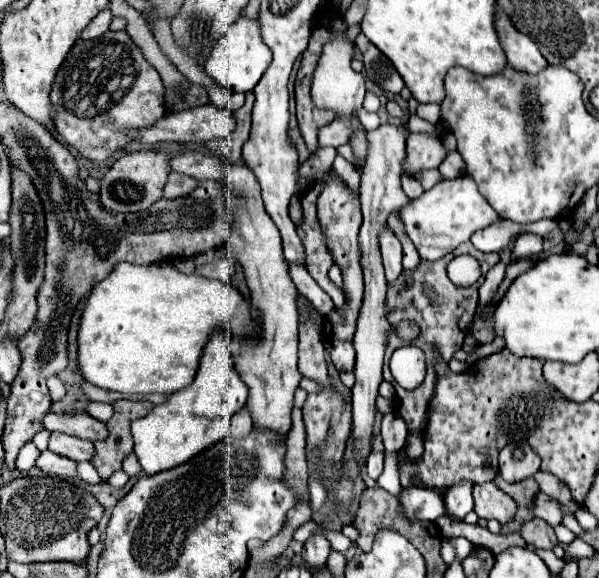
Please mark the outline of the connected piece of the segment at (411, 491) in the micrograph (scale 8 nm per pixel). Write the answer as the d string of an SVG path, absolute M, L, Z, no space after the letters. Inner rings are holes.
M402 488L400 492L400 514L408 520L430 520L444 516L442 496L432 488Z

